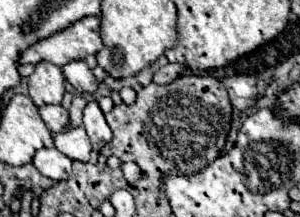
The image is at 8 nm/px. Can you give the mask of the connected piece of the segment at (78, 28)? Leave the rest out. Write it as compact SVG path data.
M87 16L73 22L69 28L55 32L21 52L17 64L37 64L39 60L63 66L71 60L83 60L87 54L97 54L103 48L99 36L99 18Z

